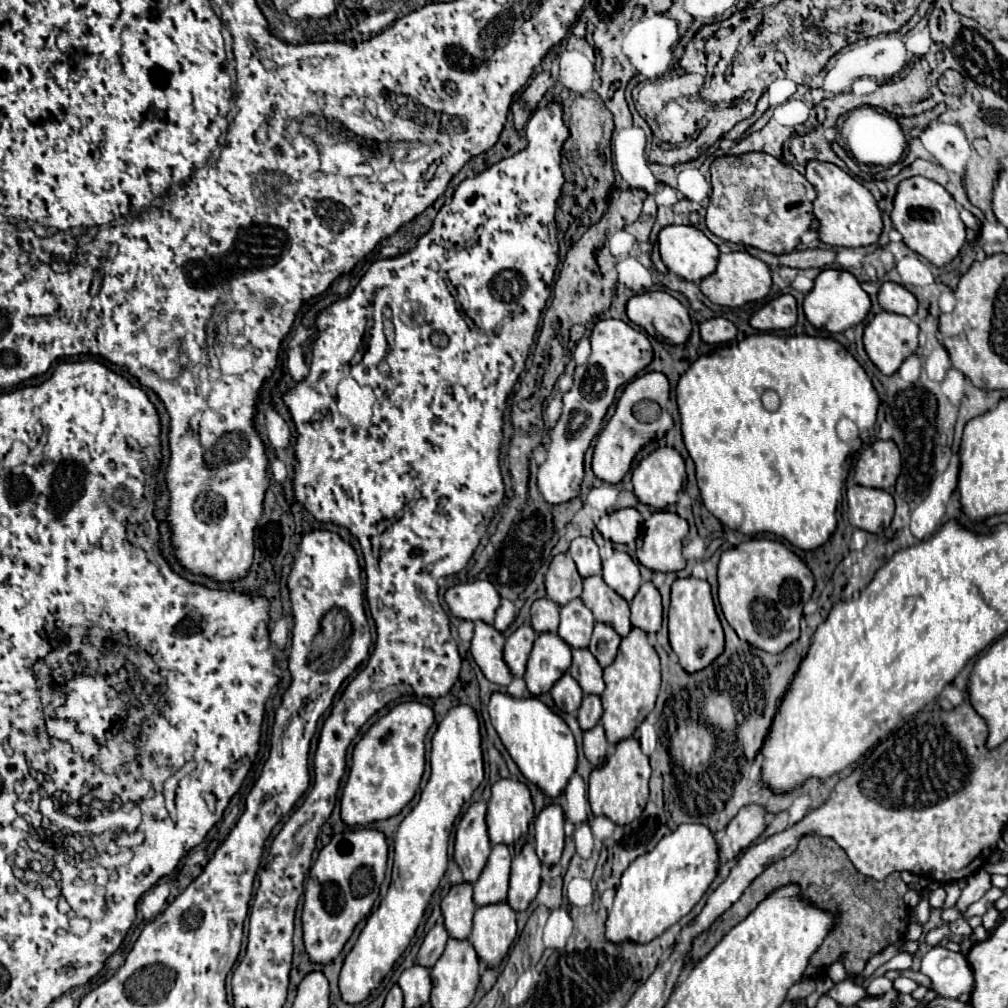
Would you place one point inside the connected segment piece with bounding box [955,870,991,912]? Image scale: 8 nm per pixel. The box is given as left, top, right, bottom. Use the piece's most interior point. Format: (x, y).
(977, 884)

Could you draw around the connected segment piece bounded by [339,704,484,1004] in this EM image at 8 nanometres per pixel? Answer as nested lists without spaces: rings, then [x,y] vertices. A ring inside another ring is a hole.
[[[469,704],[453,706],[441,720],[433,736],[430,766],[429,781],[421,792],[417,806],[403,818],[397,830],[387,896],[367,918],[353,950],[345,956],[339,976],[339,990],[341,998],[349,1004],[363,1002],[371,994],[371,990],[381,984],[385,974],[393,968],[395,960],[409,946],[423,918],[423,912],[447,870],[447,846],[453,822],[459,815],[463,802],[471,798],[475,788],[484,780],[479,720]]]

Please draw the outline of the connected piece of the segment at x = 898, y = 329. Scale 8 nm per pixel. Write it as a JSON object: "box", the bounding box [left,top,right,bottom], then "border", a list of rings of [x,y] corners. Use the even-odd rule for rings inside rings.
{"box":[865,312,919,376],"border":[[[879,312],[865,328],[865,352],[871,362],[889,376],[917,350],[917,334],[919,326],[911,318],[893,312]]]}

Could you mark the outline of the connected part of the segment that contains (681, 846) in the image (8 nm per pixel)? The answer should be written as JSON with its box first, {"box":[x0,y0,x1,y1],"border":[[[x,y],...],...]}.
{"box":[605,824,717,944],"border":[[[681,824],[651,852],[639,856],[623,872],[613,908],[605,922],[605,938],[613,944],[647,944],[679,922],[701,900],[717,874],[717,842],[703,824]]]}

